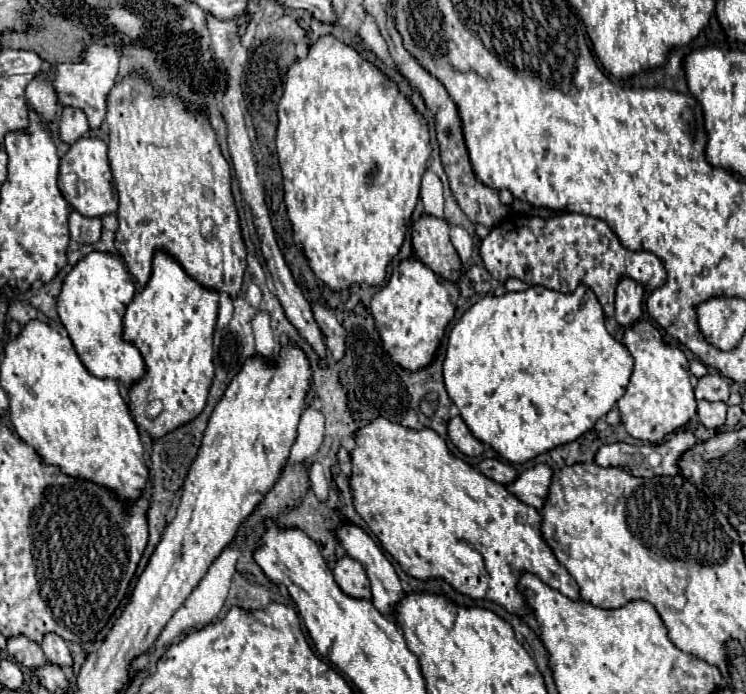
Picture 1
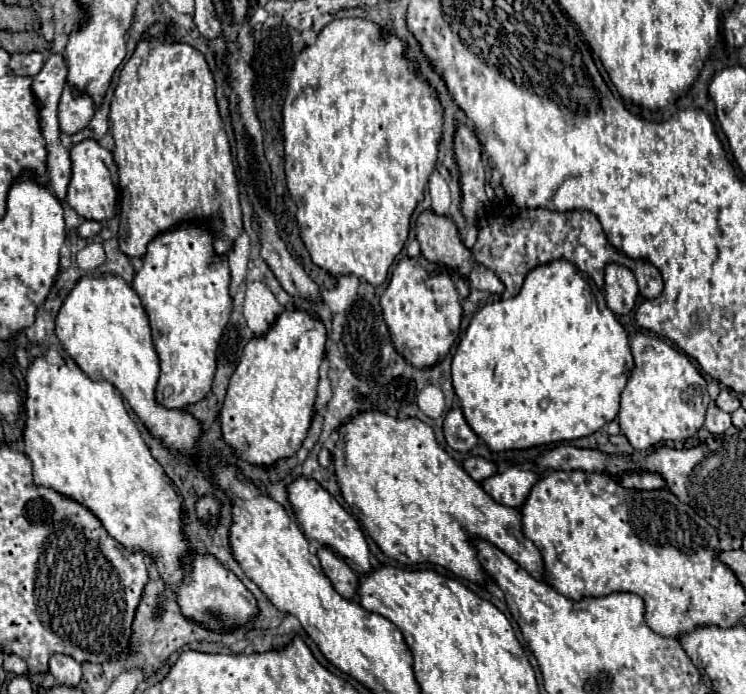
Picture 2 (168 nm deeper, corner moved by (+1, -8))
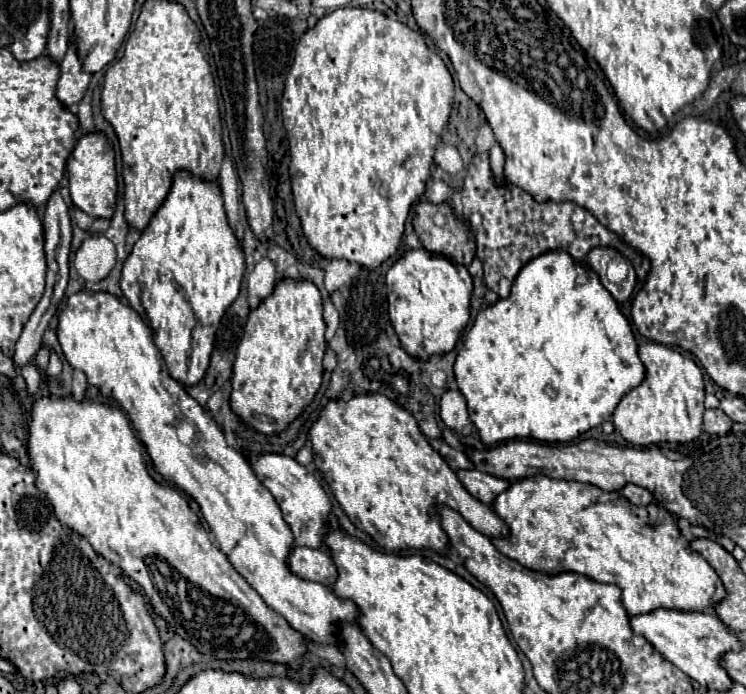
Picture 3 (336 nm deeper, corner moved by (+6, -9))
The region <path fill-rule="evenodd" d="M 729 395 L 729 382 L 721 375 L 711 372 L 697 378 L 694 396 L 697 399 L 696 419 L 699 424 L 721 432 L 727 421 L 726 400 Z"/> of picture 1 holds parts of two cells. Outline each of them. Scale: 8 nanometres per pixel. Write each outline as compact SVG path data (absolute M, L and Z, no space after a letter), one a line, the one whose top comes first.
M711 372L707 376L697 378L694 396L697 401L726 401L730 395L730 386L727 379Z
M699 400L696 419L705 428L721 432L727 421L727 408L726 401Z

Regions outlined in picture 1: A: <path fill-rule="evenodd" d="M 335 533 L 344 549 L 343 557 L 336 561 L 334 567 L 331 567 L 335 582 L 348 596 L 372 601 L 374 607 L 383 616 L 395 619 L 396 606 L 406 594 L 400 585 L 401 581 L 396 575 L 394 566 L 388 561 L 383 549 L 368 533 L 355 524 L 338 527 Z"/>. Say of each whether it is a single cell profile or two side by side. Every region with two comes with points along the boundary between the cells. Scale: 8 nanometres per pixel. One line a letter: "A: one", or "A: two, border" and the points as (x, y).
A: two, border (344, 554), (346, 553), (353, 557), (363, 568), (369, 582), (372, 600)

